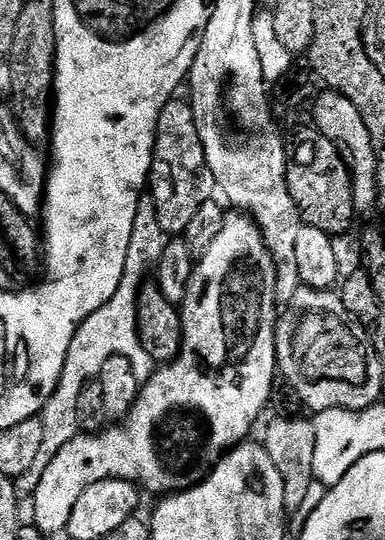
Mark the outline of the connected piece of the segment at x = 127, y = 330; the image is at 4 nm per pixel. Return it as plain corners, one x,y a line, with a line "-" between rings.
145,190
138,199
136,217
133,218
133,229
129,238
128,253
125,256
121,286
109,302
101,306
100,310
95,310
85,322
79,324
79,328
75,331
70,342
69,353
66,355
65,367
58,380
57,390
47,400
39,416
42,422
40,451
36,455
36,461
29,466
29,470
17,478
17,488
20,493
34,493
35,488
40,485
41,475
45,470
49,470
49,463
53,462
57,454
61,454
62,446
67,445
80,433
77,403
81,390
99,376
101,368
109,358
113,356
129,358
133,372
141,384
155,372
157,367
155,360
150,357
140,342
136,322
136,300
139,297
139,289
146,279
144,276
149,264
153,266
159,262
168,239
157,220
156,202
151,192

